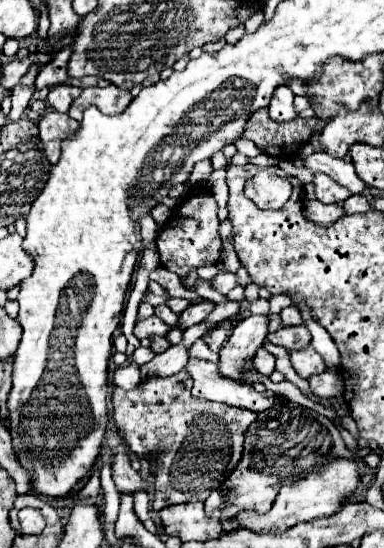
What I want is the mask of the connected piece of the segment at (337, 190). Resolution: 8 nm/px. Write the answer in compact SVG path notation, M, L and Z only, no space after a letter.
M316 173L314 177L314 185L316 185L316 197L320 203L338 203L338 201L346 201L350 197L350 191L342 185L338 185L336 181L332 181L328 175Z

